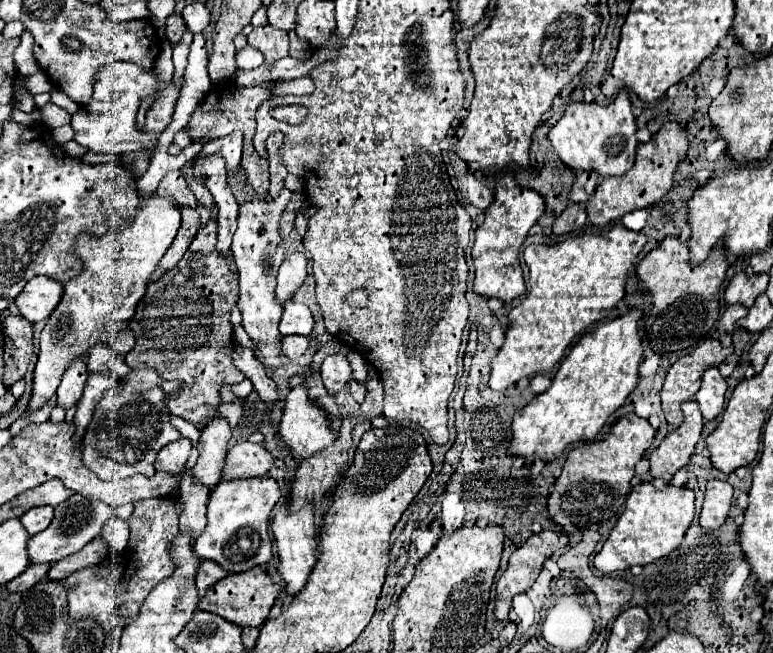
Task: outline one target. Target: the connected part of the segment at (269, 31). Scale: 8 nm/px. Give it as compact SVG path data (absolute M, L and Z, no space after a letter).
M257 26L247 36L249 46L257 48L265 56L265 64L273 64L287 56L289 50L289 38L285 30L277 30L273 26Z

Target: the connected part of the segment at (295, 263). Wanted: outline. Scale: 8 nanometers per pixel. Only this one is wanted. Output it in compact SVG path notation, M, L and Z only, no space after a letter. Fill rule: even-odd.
M293 252L283 260L277 274L277 292L275 292L281 304L291 300L295 290L303 284L307 276L307 266L309 266L309 260L301 252Z

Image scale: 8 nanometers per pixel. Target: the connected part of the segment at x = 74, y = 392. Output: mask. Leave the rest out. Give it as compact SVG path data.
M75 358L61 378L61 384L57 388L57 402L61 402L63 408L75 406L83 394L85 380L87 380L87 366L83 358Z

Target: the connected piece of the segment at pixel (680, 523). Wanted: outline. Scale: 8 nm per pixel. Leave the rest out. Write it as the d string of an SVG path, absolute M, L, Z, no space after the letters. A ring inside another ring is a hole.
M641 482L633 486L627 496L623 514L619 516L603 548L595 554L593 560L595 568L601 570L603 574L611 574L615 570L631 566L645 566L661 556L667 556L681 544L683 534L693 520L695 512L693 502L695 502L695 492L689 488L677 488L671 484L655 488L651 482Z

